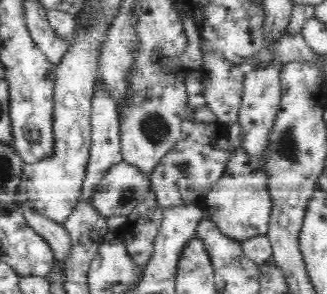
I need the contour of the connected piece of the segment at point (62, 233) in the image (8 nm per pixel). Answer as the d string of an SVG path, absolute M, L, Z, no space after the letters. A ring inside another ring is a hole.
M24 203L19 204L17 209L25 217L27 225L33 227L33 230L36 230L50 244L53 253L56 254L56 260L63 264L71 248L71 236L67 234L64 225L42 216Z

